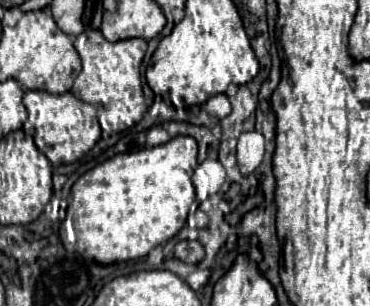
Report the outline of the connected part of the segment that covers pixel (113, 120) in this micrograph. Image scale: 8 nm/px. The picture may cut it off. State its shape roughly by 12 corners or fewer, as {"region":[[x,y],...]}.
{"region":[[75,38],[71,94],[98,106],[101,137],[147,112],[143,38]]}

